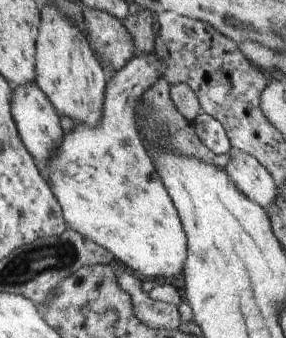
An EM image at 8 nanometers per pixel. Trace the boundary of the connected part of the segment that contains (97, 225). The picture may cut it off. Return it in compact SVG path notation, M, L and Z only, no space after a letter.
M140 53L134 56L122 69L119 69L112 74L107 75L108 80L105 85L105 100L103 103L103 116L98 125L90 127L78 123L69 134L64 134L62 143L59 145L57 152L53 155L49 166L46 168L46 182L50 185L51 192L59 203L61 212L65 222L70 224L71 228L82 234L86 239L98 244L98 247L109 251L116 260L126 265L127 270L136 271L138 276L144 278L172 278L182 272L186 258L187 258L187 239L181 226L177 211L174 209L172 200L167 194L165 187L162 185L160 176L157 170L154 169L153 162L147 156L145 146L142 145L141 137L139 136L138 126L136 124L136 104L140 104L141 95L150 87L153 86L159 79L163 79L163 74L167 66L162 59L154 53Z

